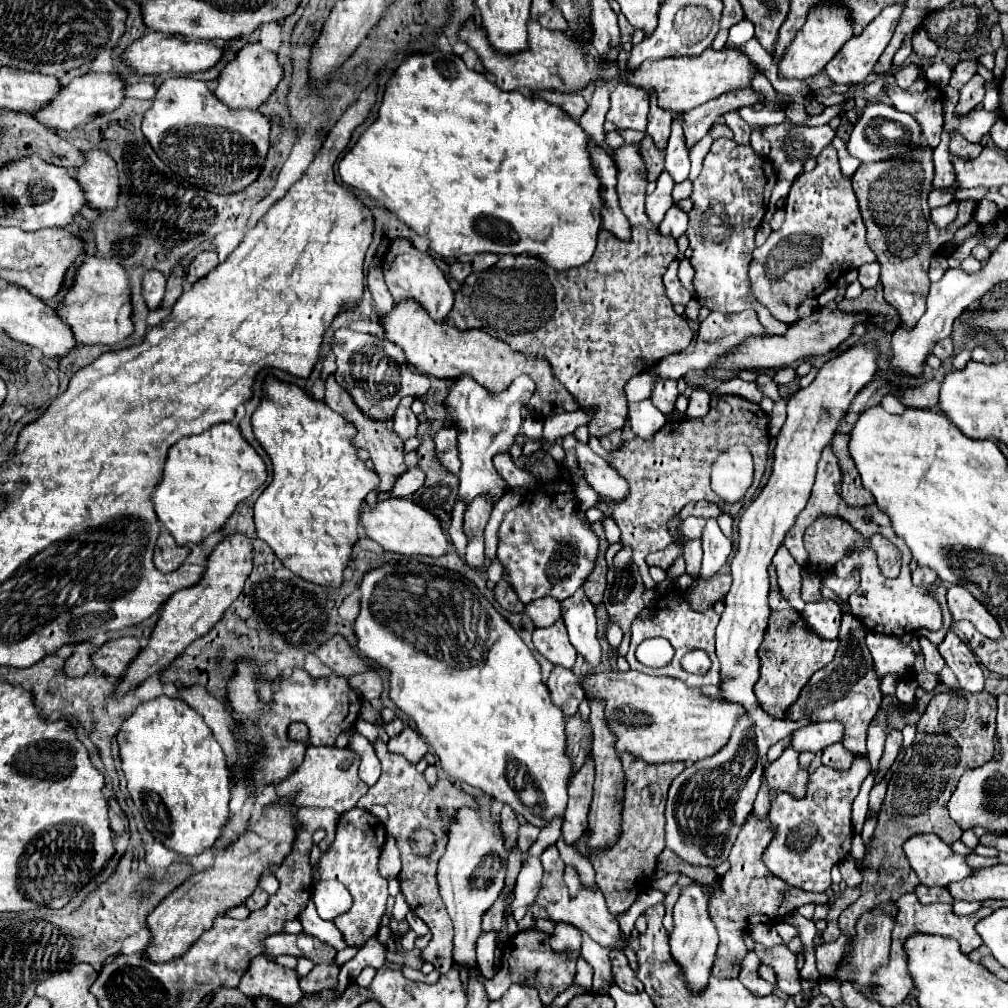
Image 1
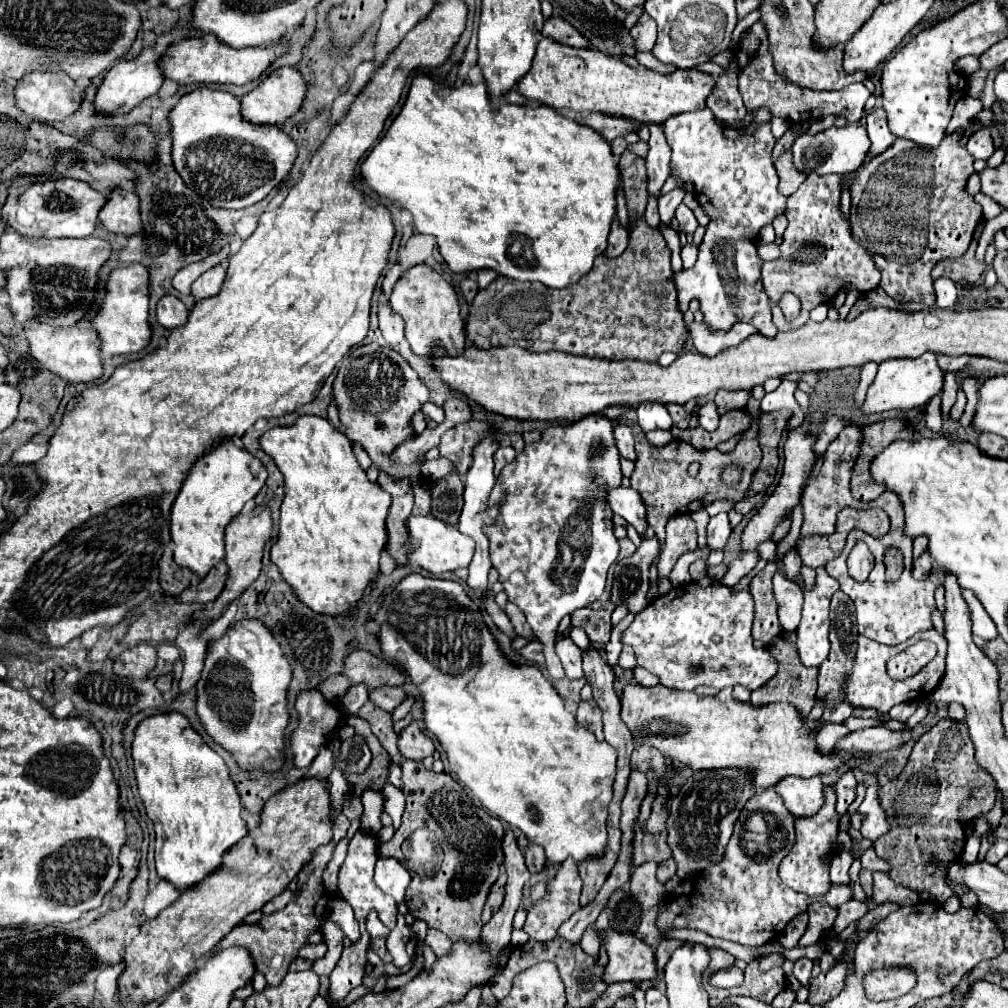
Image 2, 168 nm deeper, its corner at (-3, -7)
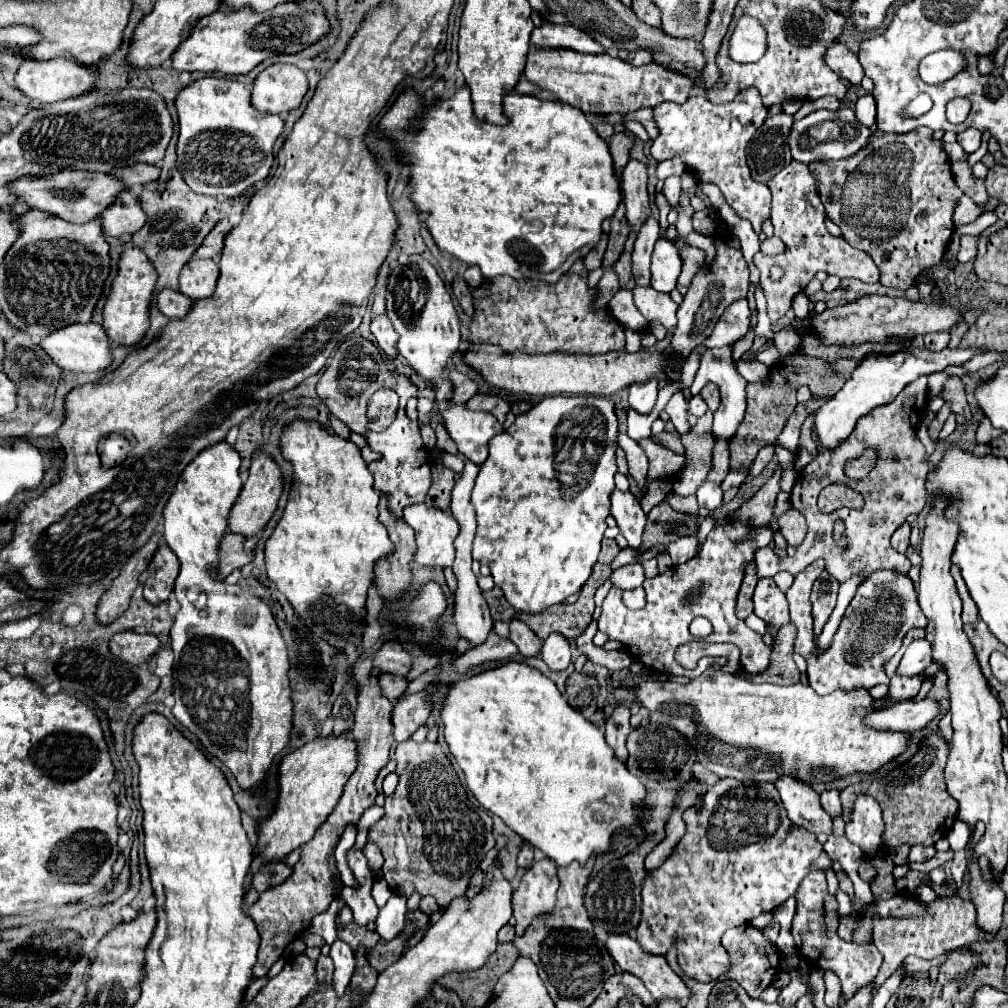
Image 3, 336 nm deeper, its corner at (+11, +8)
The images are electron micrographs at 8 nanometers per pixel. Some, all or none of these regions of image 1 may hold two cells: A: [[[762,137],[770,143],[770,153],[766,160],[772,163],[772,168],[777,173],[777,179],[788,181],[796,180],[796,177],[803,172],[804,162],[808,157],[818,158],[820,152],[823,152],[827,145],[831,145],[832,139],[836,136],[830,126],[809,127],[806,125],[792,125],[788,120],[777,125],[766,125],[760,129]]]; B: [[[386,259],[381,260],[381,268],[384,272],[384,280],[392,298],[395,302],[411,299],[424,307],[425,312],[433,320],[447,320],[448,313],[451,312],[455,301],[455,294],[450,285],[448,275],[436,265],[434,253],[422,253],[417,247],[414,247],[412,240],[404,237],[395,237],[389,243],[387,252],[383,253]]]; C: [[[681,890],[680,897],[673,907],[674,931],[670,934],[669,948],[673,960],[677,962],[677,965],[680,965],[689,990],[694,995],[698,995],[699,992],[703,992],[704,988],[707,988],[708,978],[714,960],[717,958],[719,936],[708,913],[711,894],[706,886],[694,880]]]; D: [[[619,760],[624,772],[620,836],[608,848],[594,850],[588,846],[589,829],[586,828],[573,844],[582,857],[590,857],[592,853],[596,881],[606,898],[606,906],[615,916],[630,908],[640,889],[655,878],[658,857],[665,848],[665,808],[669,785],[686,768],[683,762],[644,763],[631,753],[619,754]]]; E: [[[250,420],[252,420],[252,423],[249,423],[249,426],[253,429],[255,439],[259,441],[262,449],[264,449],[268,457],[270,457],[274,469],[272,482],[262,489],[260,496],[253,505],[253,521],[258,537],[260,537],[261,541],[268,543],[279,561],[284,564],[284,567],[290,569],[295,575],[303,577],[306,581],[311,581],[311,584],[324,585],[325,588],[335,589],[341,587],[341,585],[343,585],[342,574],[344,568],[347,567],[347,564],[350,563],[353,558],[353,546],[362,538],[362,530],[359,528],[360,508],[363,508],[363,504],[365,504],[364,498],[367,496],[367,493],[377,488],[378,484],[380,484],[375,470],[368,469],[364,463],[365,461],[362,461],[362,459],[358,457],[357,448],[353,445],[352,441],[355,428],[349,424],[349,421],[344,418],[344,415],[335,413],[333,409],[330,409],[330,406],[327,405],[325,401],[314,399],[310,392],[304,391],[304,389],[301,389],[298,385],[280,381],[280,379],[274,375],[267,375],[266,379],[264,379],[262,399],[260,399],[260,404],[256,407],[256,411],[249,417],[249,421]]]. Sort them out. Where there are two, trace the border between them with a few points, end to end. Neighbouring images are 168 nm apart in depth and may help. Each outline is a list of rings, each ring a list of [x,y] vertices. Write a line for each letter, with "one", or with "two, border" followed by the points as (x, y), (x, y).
A: one
B: one
C: one
D: one
E: one

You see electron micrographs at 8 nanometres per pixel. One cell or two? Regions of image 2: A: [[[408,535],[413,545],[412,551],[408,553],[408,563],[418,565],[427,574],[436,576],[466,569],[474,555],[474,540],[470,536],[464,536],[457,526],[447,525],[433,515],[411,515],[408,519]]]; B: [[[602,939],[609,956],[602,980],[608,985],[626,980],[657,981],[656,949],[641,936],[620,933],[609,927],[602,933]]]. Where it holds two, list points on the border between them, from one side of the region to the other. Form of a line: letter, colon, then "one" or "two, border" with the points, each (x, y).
A: one
B: one

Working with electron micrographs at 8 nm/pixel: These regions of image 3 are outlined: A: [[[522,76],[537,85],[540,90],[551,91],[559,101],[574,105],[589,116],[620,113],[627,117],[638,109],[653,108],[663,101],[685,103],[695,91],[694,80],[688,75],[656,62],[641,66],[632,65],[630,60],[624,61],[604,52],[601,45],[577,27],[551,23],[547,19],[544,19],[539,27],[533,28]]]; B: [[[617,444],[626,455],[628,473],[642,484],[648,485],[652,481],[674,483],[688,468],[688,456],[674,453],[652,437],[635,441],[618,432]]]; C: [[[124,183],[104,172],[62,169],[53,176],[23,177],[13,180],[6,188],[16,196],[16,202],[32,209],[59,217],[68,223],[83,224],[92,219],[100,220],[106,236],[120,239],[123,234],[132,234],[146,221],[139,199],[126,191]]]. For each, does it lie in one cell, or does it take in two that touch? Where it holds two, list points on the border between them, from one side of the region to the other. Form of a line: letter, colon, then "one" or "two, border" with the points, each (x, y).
A: two, border (530, 44), (542, 47), (573, 48), (579, 52), (586, 53), (603, 52)
B: two, border (638, 441), (637, 443), (647, 459), (645, 483)
C: two, border (125, 190), (122, 190), (99, 213), (99, 218)

